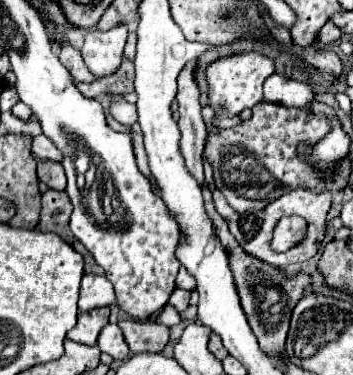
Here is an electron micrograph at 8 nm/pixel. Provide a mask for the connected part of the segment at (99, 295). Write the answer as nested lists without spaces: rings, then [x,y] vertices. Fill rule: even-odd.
[[[84,274],[80,300],[78,300],[80,312],[88,312],[92,308],[102,308],[112,304],[116,304],[116,298],[114,298],[114,286],[110,284],[110,280],[96,274]]]

